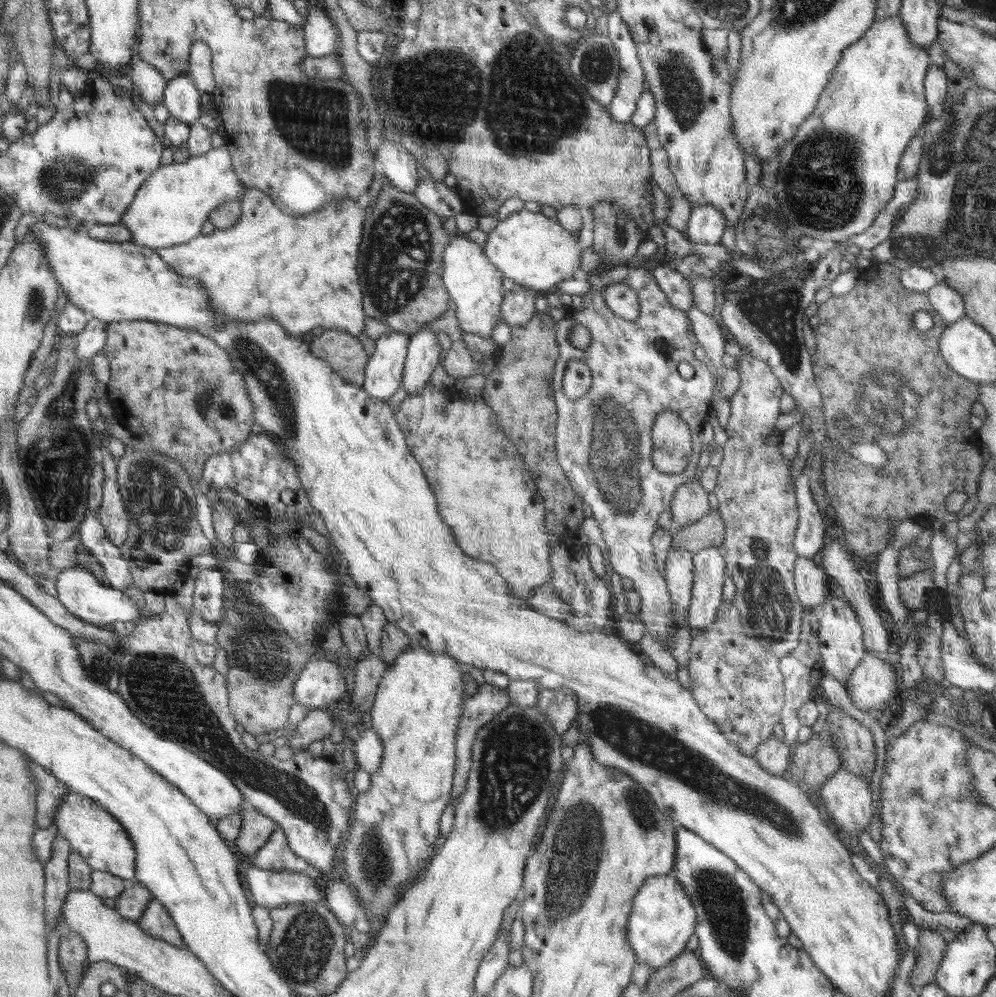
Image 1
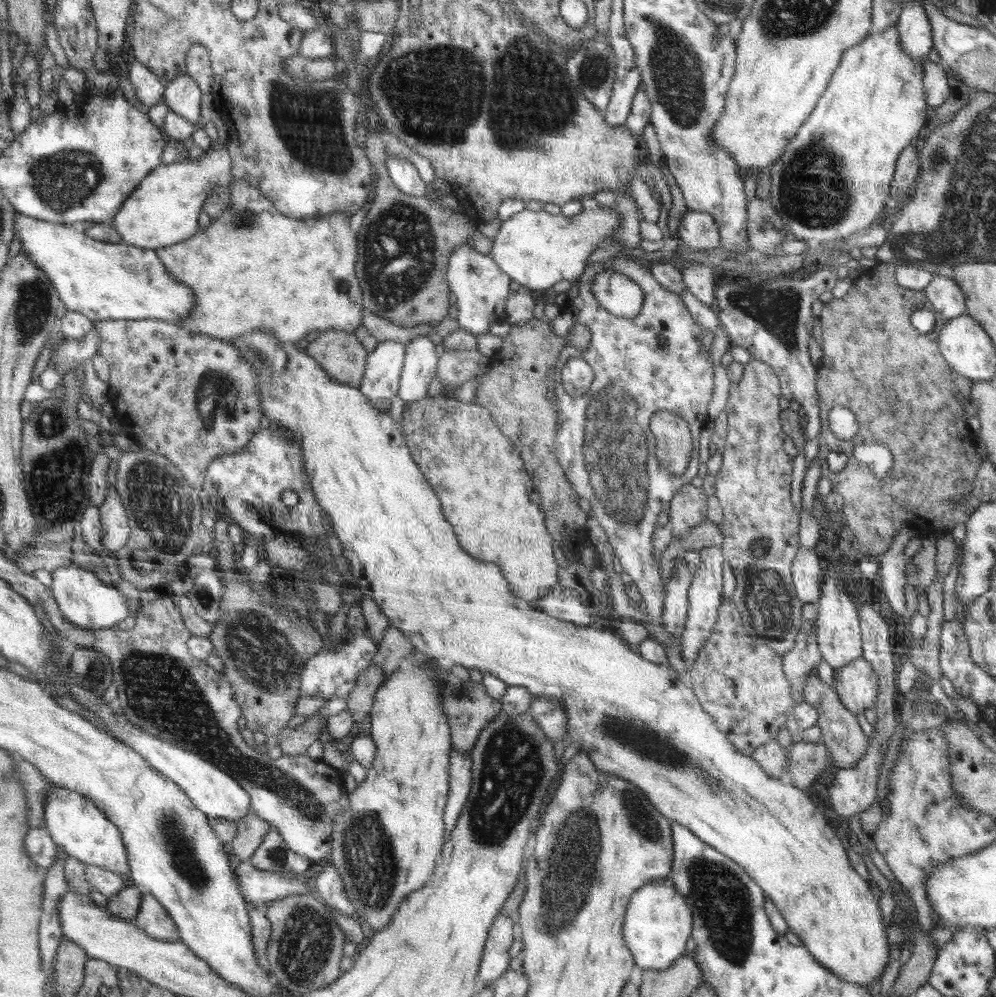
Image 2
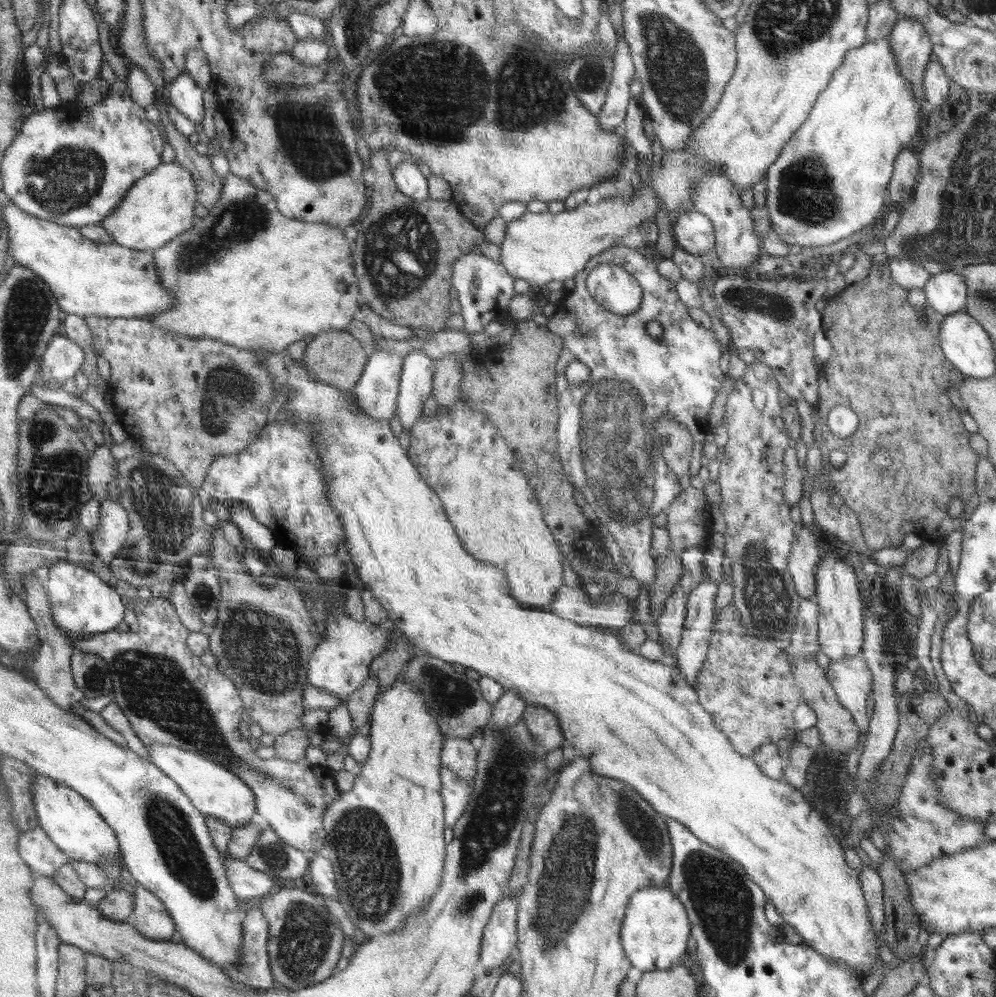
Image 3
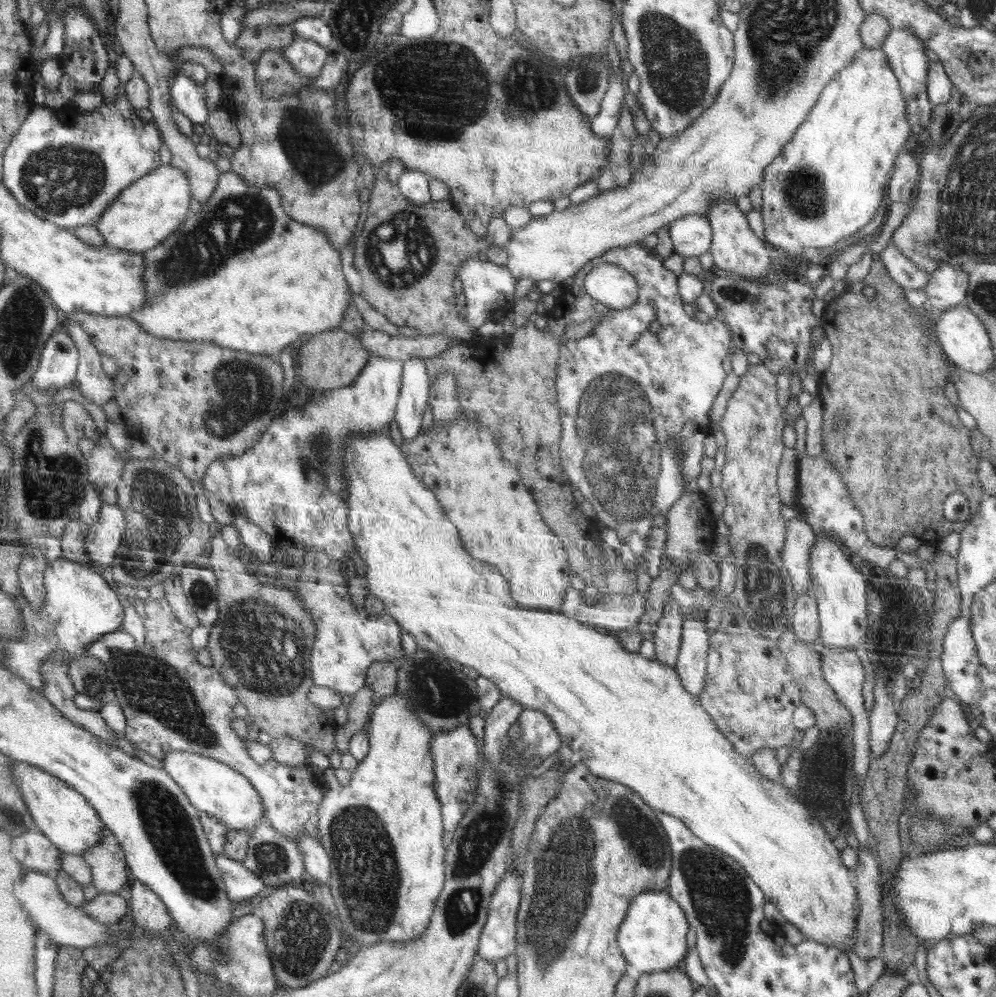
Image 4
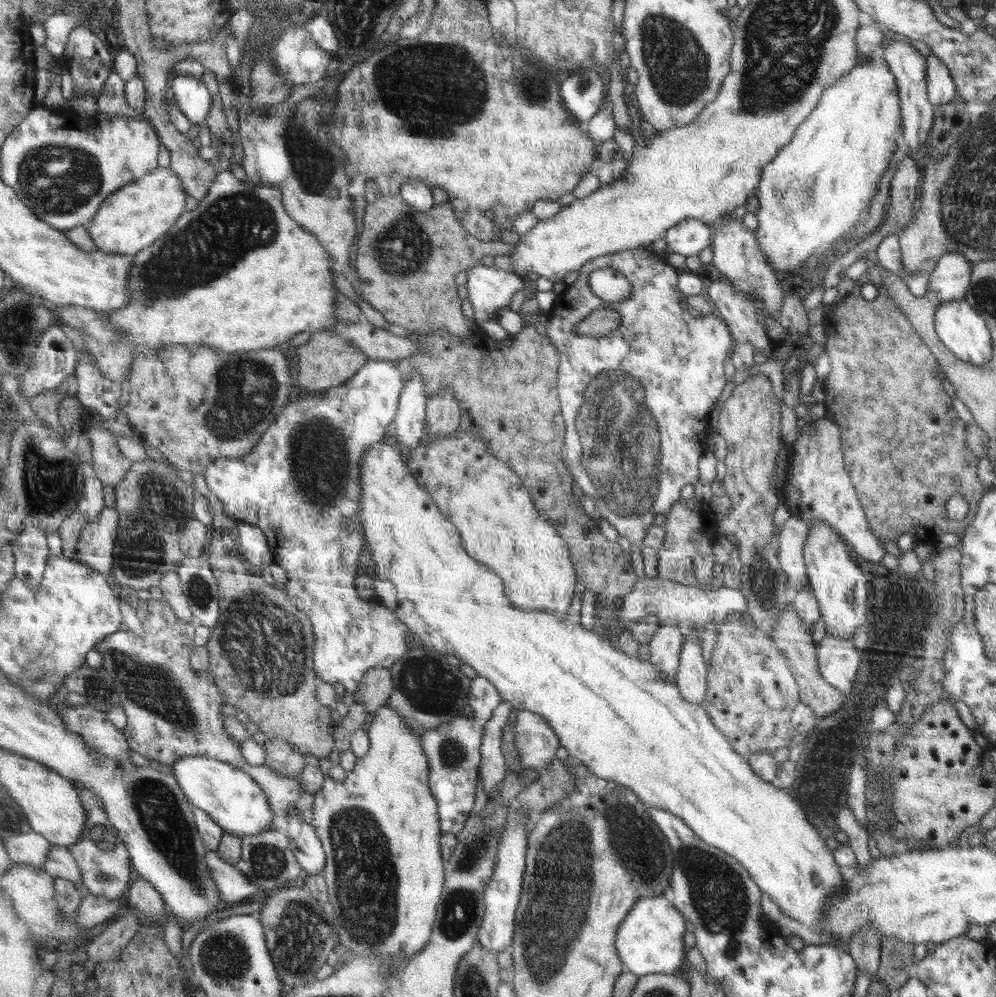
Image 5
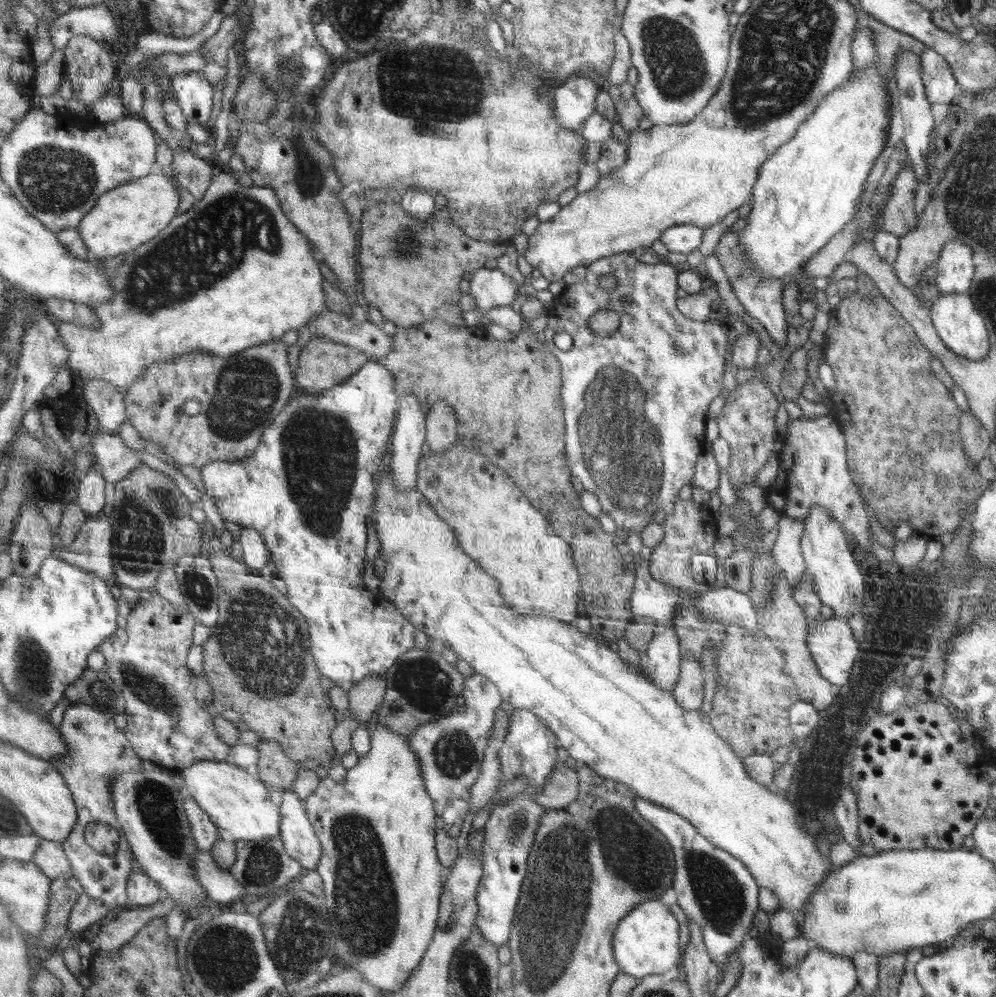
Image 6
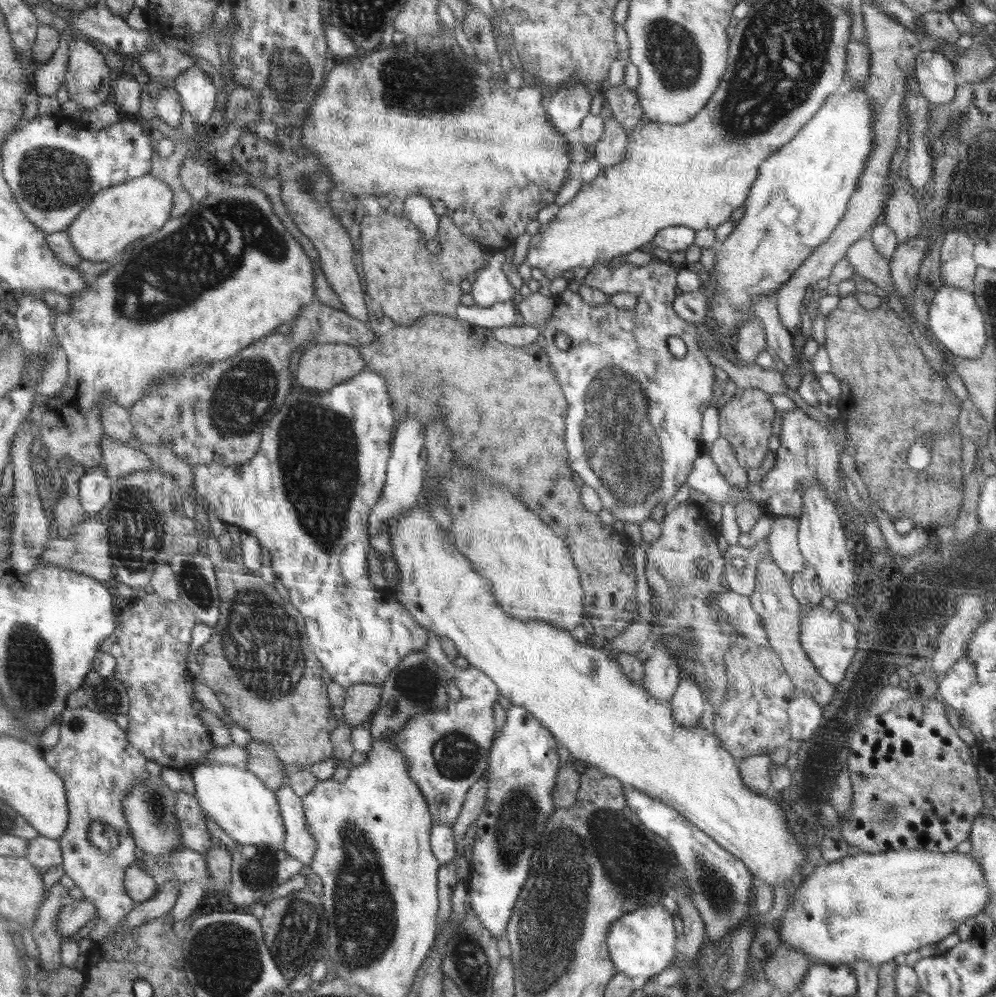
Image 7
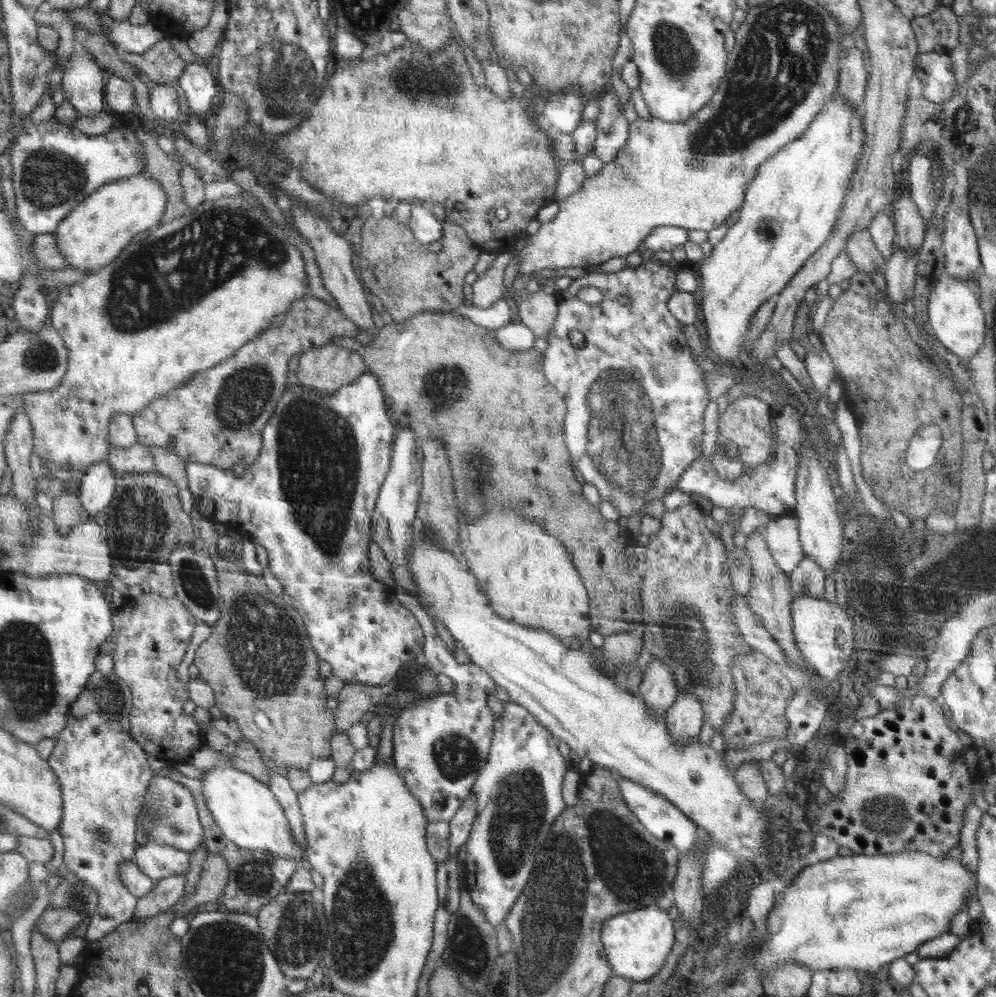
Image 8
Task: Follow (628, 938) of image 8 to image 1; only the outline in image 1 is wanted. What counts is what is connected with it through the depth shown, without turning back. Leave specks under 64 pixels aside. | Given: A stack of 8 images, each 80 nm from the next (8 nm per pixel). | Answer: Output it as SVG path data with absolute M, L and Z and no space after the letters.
M672 874L646 879L633 898L627 924L627 939L635 952L637 962L645 962L656 969L680 955L686 948L697 923L696 913L684 887Z

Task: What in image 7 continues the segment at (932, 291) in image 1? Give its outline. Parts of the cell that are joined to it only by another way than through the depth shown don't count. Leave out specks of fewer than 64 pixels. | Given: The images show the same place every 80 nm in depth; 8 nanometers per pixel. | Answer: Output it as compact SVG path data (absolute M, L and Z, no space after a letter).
M950 229L942 238L940 273L944 285L966 289L972 284L978 268L972 253L974 244L960 229Z

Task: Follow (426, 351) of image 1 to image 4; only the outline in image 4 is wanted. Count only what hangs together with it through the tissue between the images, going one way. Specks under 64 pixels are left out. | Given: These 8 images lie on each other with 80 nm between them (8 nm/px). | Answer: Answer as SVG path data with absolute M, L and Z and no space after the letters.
M416 357L405 361L401 398L398 399L397 417L395 418L405 442L412 440L421 432L422 415L428 406L429 388L431 387L429 378L425 359Z

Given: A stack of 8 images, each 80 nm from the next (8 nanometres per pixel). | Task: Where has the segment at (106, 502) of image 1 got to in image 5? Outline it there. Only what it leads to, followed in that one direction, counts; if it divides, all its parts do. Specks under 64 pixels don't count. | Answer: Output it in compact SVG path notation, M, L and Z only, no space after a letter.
M105 506L95 521L87 522L78 539L73 559L109 576L118 536L118 517L116 509Z

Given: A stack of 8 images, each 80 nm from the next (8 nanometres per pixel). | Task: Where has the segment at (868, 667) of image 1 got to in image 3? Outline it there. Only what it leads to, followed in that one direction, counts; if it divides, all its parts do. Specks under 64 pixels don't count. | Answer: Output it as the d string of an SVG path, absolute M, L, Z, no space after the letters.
M861 655L842 657L829 662L825 678L838 697L838 702L850 712L859 726L859 734L869 730L866 698L872 693L873 675Z

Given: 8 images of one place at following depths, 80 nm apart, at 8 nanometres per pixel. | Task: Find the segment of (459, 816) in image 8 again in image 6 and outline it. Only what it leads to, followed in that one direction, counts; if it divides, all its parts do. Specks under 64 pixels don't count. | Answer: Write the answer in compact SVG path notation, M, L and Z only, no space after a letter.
M490 735L488 748L485 750L484 764L481 768L481 774L474 786L472 786L472 796L470 798L471 812L475 814L486 806L496 790L498 783L501 781L502 769L497 752L502 748L500 740L494 740Z

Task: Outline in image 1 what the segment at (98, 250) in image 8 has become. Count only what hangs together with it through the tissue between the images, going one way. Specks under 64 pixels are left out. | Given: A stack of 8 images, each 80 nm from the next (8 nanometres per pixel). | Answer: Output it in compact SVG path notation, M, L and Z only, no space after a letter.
M226 147L212 148L186 162L162 166L148 178L122 213L119 223L131 234L131 241L152 249L182 244L200 235L209 214L230 201L241 204L246 187L233 170L232 156Z

